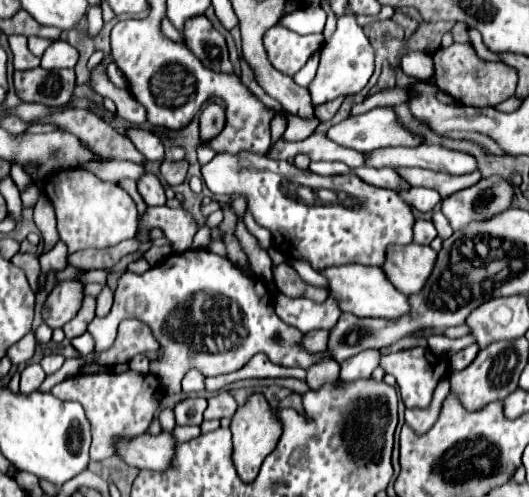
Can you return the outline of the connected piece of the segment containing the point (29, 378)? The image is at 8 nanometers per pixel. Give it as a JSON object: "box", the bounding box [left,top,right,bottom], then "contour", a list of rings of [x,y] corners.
{"box":[20,365,46,393],"contour":[[[28,365],[24,371],[22,371],[22,379],[20,379],[20,391],[22,393],[32,393],[32,391],[36,391],[40,385],[42,385],[42,381],[44,381],[44,377],[46,377],[46,373],[44,373],[44,369],[40,367],[40,365]]]}

